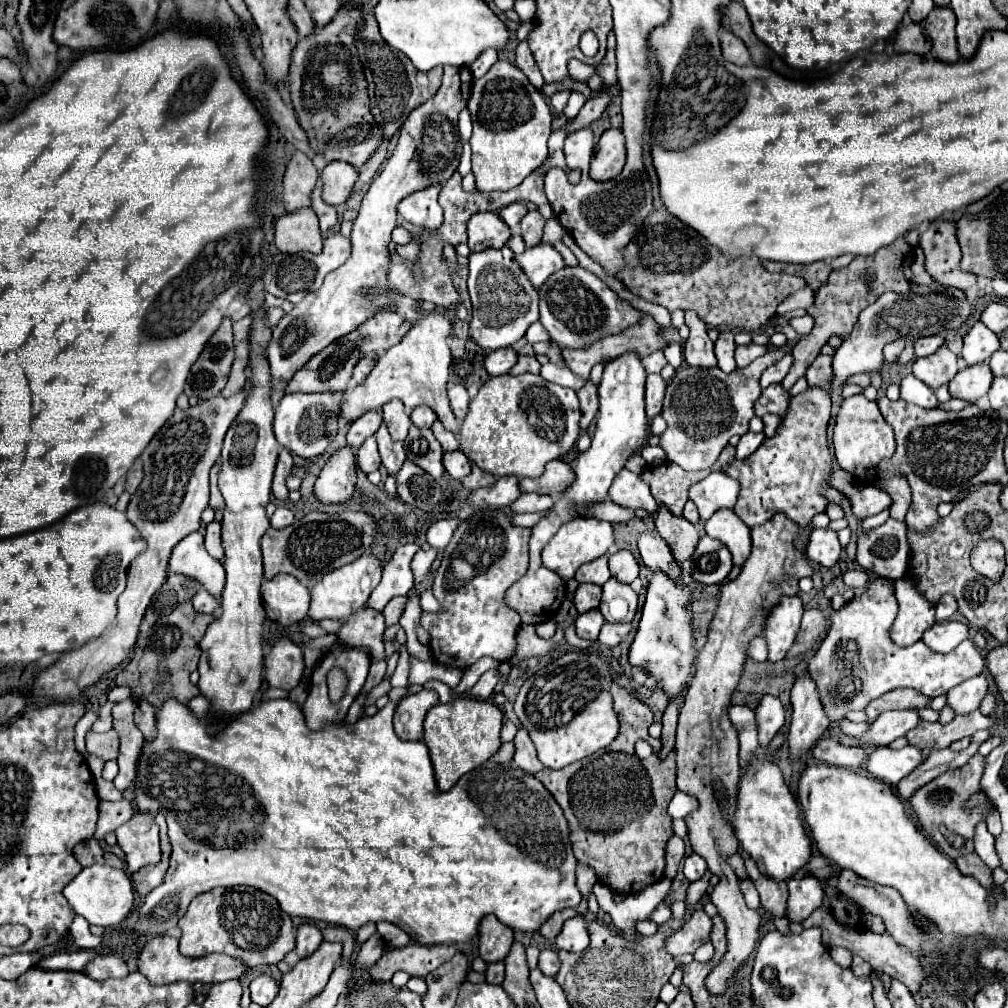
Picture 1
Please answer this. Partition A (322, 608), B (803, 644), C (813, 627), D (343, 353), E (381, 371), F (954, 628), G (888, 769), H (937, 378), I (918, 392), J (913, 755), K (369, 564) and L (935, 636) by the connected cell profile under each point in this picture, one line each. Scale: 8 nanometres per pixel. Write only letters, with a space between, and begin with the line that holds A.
A K
B C
D
E
F L
G J
H
I

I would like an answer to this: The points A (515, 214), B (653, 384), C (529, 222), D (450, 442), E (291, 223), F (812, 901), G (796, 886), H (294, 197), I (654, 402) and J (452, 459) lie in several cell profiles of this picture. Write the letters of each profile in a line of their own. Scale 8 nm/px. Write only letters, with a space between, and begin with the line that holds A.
A
B I
C
D
E
F G
H
J

